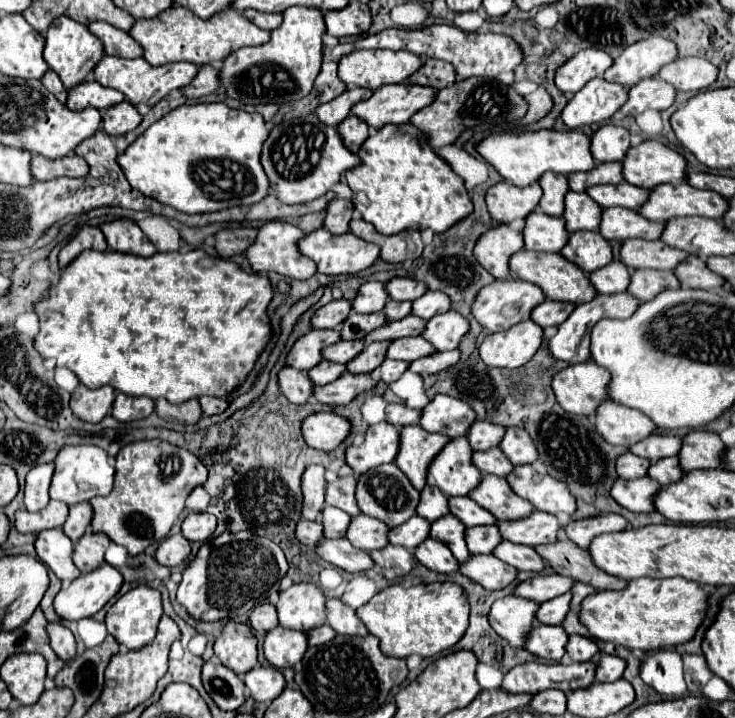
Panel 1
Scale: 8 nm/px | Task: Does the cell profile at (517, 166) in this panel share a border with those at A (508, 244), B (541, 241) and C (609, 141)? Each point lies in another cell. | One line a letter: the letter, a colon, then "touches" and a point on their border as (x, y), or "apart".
A: apart
B: apart
C: touches (591, 152)

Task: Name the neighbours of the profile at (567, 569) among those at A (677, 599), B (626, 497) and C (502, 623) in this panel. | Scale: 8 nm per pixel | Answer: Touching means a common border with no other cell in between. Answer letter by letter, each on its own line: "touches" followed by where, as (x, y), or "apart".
A: touches (613, 589)
B: apart
C: apart

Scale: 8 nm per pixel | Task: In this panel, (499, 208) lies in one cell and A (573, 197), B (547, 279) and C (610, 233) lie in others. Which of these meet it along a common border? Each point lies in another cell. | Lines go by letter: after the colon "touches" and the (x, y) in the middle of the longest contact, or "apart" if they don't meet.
A: apart
B: apart
C: apart

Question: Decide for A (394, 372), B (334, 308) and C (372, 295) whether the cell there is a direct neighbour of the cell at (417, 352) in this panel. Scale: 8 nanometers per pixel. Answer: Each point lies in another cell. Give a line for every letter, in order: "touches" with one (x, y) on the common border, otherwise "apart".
A: touches (398, 359)
B: apart
C: apart

